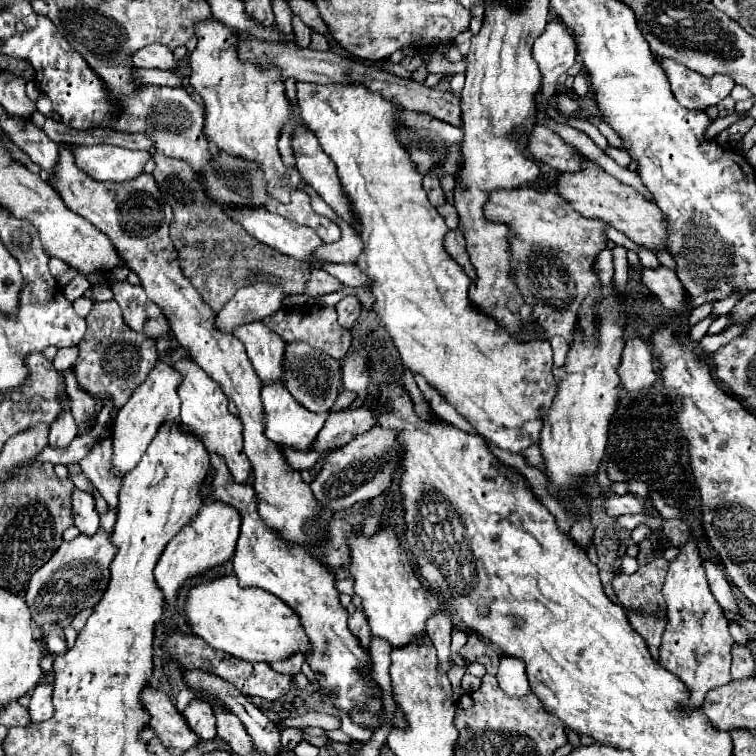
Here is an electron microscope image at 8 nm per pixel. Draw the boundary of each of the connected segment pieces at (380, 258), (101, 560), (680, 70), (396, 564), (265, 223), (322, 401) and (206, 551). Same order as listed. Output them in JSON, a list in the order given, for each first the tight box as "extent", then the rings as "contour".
[{"extent":[297,82,557,452],"contour":[[[297,82],[297,102],[301,116],[309,130],[319,138],[325,154],[337,164],[339,180],[351,198],[355,214],[361,222],[361,238],[365,250],[357,266],[373,280],[371,292],[375,296],[375,314],[391,334],[403,364],[421,376],[449,402],[457,412],[469,420],[475,430],[495,442],[503,450],[523,452],[539,442],[543,418],[557,394],[557,382],[551,374],[553,356],[547,340],[513,342],[509,332],[493,318],[479,314],[469,302],[467,290],[471,280],[463,268],[445,252],[443,238],[447,224],[439,212],[429,204],[427,192],[421,186],[423,176],[417,172],[407,150],[395,142],[397,124],[393,112],[397,106],[383,102],[379,94],[371,94],[365,86],[355,84],[307,84]]]},{"extent":[25,528,117,626],"contour":[[[99,528],[93,536],[79,534],[75,540],[63,542],[59,550],[51,556],[51,560],[41,566],[29,582],[25,600],[33,620],[39,626],[63,622],[67,616],[77,614],[83,608],[93,608],[107,590],[109,566],[115,554],[117,550],[111,542],[111,534],[107,534],[103,528]]]},{"extent":[659,58,735,112],"contour":[[[659,58],[659,64],[667,74],[673,96],[689,110],[705,112],[709,106],[717,106],[735,86],[735,82],[727,76],[717,74],[713,78],[703,78],[701,74],[679,66],[679,62],[671,62],[671,58]]]},{"extent":[347,524,439,648],"contour":[[[381,524],[379,530],[367,538],[361,528],[347,538],[351,550],[349,570],[355,578],[355,594],[363,598],[363,612],[367,614],[371,632],[391,642],[393,648],[417,642],[425,620],[439,608],[437,598],[419,582],[405,548],[399,544],[395,528]]]},{"extent":[227,208,323,262],"contour":[[[233,208],[233,210],[227,210],[227,214],[233,218],[233,222],[239,222],[253,238],[257,238],[259,242],[271,246],[273,250],[281,252],[281,254],[287,254],[287,256],[293,256],[301,262],[309,262],[311,260],[311,254],[323,246],[323,240],[317,236],[317,232],[309,226],[301,226],[293,220],[287,220],[283,216],[277,216],[277,214],[271,214],[263,208]]]},{"extent":[283,342,341,412],"contour":[[[287,342],[283,356],[283,384],[291,396],[311,412],[331,412],[341,392],[341,366],[307,342]]]},{"extent":[155,502,241,604],"contour":[[[207,502],[191,518],[191,522],[187,522],[181,528],[181,532],[167,544],[167,548],[161,554],[157,568],[155,568],[157,586],[161,586],[161,592],[169,604],[175,604],[175,596],[185,580],[189,580],[209,568],[221,566],[223,562],[227,562],[233,556],[235,544],[239,538],[239,526],[241,526],[241,516],[239,516],[237,508],[223,504],[223,502]]]}]

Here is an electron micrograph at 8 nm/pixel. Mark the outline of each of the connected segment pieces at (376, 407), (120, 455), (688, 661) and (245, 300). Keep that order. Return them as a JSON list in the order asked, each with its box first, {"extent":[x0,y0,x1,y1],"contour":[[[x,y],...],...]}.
[{"extent":[277,398,385,472],"contour":[[[375,398],[375,400],[371,400],[371,402],[363,402],[361,406],[351,408],[351,410],[331,412],[329,418],[325,420],[325,426],[321,428],[321,432],[317,434],[315,442],[311,444],[309,452],[301,452],[301,450],[295,450],[293,446],[285,446],[285,444],[277,444],[277,448],[281,450],[281,454],[285,456],[287,464],[289,464],[293,470],[297,470],[297,472],[301,472],[301,470],[309,470],[309,468],[313,468],[319,460],[323,460],[325,454],[329,454],[331,450],[335,450],[335,448],[343,448],[343,446],[345,446],[347,442],[351,442],[357,434],[363,434],[363,432],[371,430],[373,426],[377,426],[377,424],[379,424],[379,422],[377,422],[377,416],[381,414],[383,404],[385,404],[385,402],[383,402],[381,398]]]},{"extent":[111,362,181,476],"contour":[[[157,362],[153,372],[149,374],[147,382],[143,382],[133,398],[119,410],[115,424],[113,424],[113,456],[111,456],[111,472],[115,476],[125,476],[131,472],[137,462],[141,460],[143,452],[147,450],[149,442],[157,434],[159,426],[165,420],[179,420],[179,396],[177,396],[177,386],[179,386],[181,374],[169,368],[165,362]]]},{"extent":[659,540,733,706],"contour":[[[695,540],[685,542],[679,548],[677,558],[669,562],[669,574],[663,586],[663,598],[667,604],[669,622],[663,634],[659,664],[667,668],[671,674],[675,674],[679,680],[683,680],[683,684],[691,690],[689,704],[701,706],[709,690],[731,682],[729,666],[731,666],[733,638],[727,628],[729,622],[709,590],[703,558],[697,550]]]},{"extent":[217,282,285,332],"contour":[[[255,282],[237,290],[237,294],[217,314],[217,326],[233,332],[237,326],[263,320],[281,308],[285,292],[279,284]]]}]

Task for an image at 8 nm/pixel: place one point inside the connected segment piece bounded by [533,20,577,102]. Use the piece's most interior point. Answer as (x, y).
(555, 51)

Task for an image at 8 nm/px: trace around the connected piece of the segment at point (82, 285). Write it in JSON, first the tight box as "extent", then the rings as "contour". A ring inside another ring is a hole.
{"extent":[63,274,91,302],"contour":[[[79,274],[79,278],[75,278],[69,286],[65,286],[63,294],[65,294],[65,298],[67,298],[69,302],[73,302],[73,300],[77,300],[79,296],[83,296],[85,290],[89,290],[89,288],[91,288],[91,286],[89,286],[89,282],[85,280],[85,276]]]}

